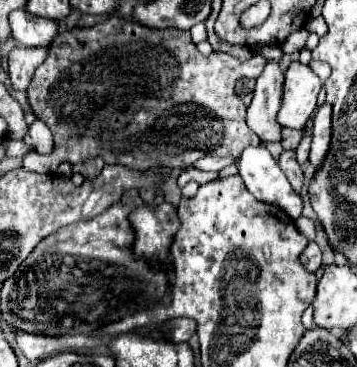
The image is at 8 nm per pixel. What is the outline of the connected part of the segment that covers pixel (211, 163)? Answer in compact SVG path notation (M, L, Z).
M203 156L203 158L195 161L194 166L201 171L219 172L221 168L231 166L231 164L239 164L239 158L231 158L231 156L227 156L227 158L219 158L219 156Z

